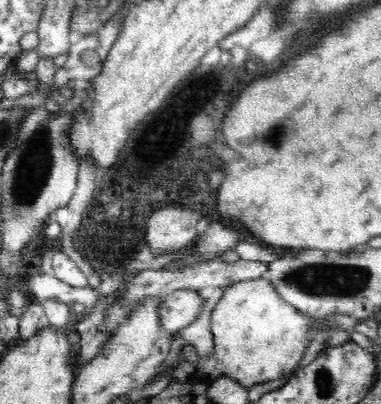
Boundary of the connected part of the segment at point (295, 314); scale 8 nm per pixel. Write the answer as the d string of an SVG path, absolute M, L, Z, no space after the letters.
M264 277L227 283L221 299L211 313L211 332L215 351L209 357L200 356L198 364L194 364L193 378L210 382L219 376L227 376L247 388L254 384L278 380L291 371L294 372L300 360L304 358L304 350L308 348L308 342L310 342L308 334L312 330L316 332L322 328L332 328L350 332L354 330L357 322L352 315L332 315L324 320L312 319L280 298L280 293L274 289L272 281Z

